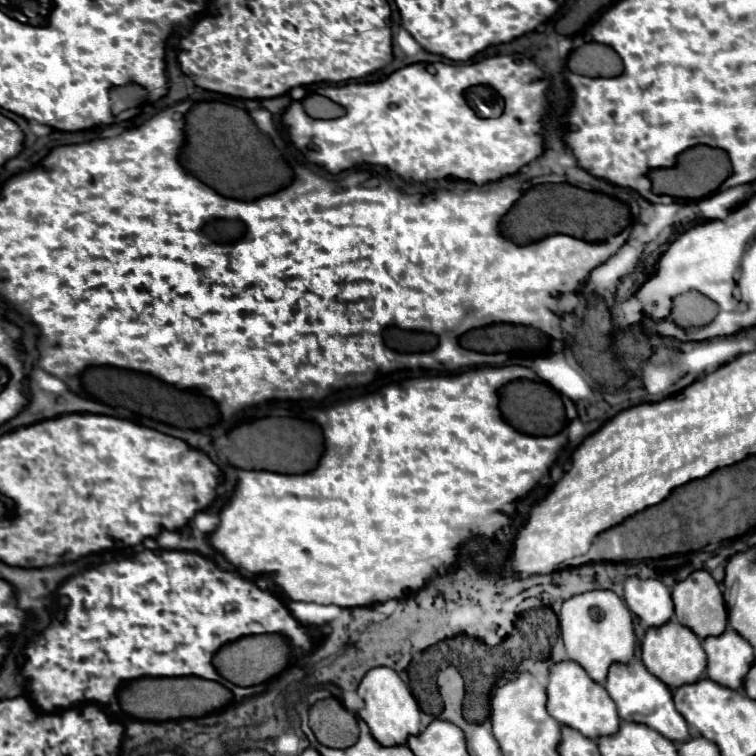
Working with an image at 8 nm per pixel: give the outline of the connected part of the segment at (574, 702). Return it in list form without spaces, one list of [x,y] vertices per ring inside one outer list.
[[[575,661],[551,663],[549,685],[547,685],[547,711],[561,725],[569,725],[589,739],[597,739],[601,735],[613,735],[619,729],[619,715],[613,699],[607,695],[605,687],[595,683],[585,673],[585,669]]]

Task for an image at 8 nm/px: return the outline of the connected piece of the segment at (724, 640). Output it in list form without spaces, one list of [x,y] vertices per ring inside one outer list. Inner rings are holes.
[[[725,629],[725,633],[721,633],[717,637],[705,637],[701,641],[701,645],[707,653],[707,677],[729,689],[741,689],[743,677],[755,661],[755,649],[735,629]]]

